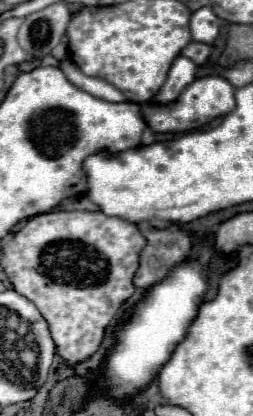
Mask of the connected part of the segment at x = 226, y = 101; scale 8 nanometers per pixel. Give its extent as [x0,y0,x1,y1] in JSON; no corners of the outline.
[140,76,234,134]

